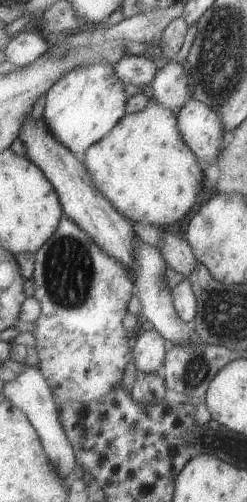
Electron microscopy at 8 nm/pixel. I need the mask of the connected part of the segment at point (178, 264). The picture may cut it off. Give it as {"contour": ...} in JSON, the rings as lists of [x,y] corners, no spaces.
{"contour":[[[168,231],[161,236],[159,251],[167,267],[189,278],[189,274],[195,270],[197,260],[193,256],[191,247],[185,239],[177,238]]]}

